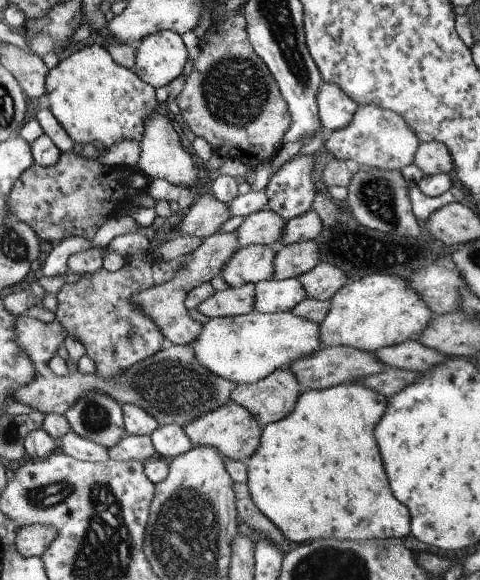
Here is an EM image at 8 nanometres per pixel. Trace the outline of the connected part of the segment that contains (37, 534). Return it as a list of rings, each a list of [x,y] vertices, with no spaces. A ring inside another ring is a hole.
[[[31,524],[17,531],[16,549],[26,558],[40,558],[56,537],[57,532],[51,526]]]

